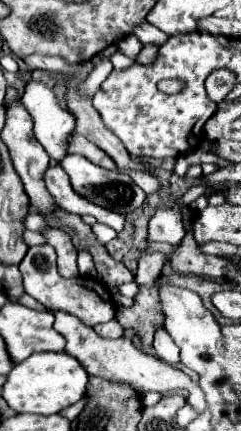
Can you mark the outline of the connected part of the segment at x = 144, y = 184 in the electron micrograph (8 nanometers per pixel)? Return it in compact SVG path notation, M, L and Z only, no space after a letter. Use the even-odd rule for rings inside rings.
M117 170L117 172L127 174L141 190L145 190L145 194L151 194L151 192L159 190L159 182L147 172L141 172L141 170Z

